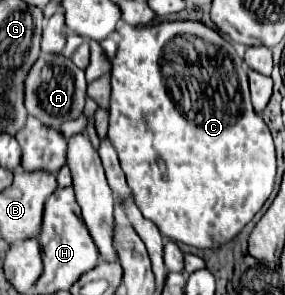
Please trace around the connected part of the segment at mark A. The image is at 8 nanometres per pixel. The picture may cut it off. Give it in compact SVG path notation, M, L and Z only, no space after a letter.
M42 53L38 57L38 63L30 69L30 75L26 79L26 109L32 117L38 117L48 127L58 129L64 121L78 119L84 111L86 103L86 79L84 71L78 69L70 59L64 55L52 55Z

